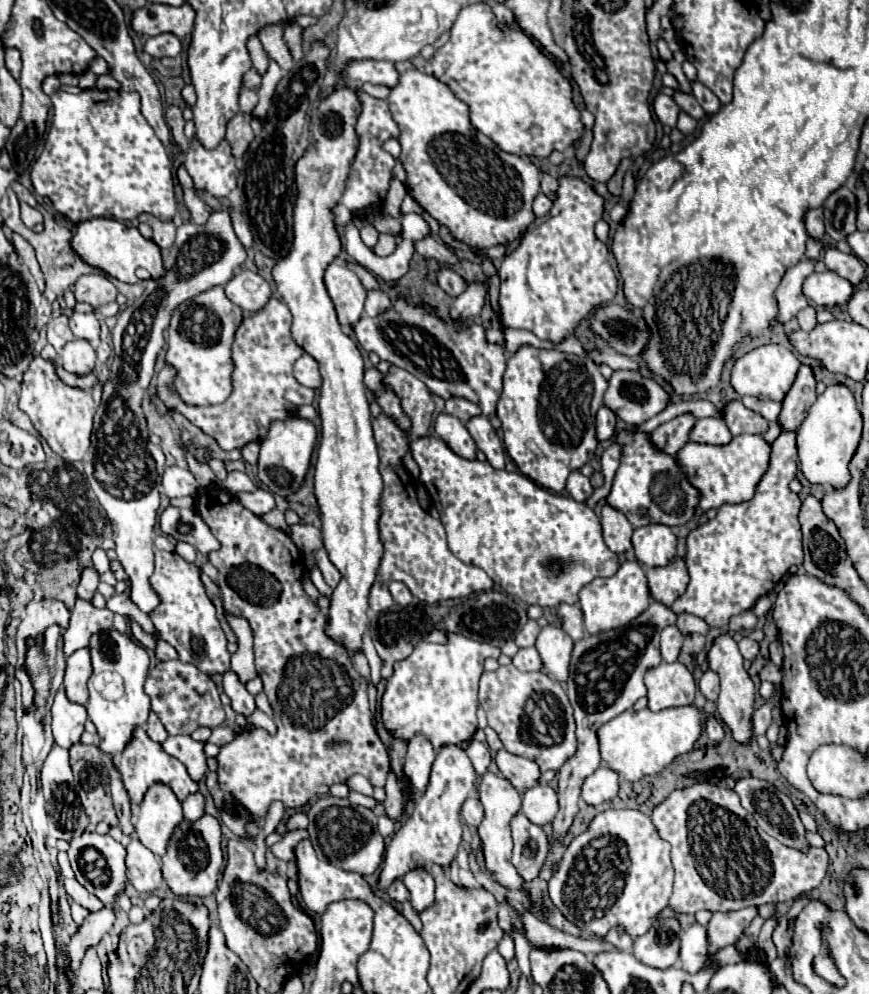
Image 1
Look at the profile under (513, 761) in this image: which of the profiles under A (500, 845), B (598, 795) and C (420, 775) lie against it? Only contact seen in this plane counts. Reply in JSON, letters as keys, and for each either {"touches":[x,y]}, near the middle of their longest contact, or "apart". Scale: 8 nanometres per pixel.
{"A":{"touches":[509,782]},"B":"apart","C":"apart"}

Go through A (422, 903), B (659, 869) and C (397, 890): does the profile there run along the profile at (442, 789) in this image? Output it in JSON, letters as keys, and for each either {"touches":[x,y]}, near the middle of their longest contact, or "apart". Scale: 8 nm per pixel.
{"A":{"touches":[414,868]},"B":"apart","C":{"touches":[392,883]}}

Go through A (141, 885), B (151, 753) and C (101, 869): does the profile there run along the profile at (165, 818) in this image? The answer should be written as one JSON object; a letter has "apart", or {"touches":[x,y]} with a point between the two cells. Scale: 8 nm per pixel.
{"A":{"touches":[148,848]},"B":{"touches":[163,784]},"C":"apart"}

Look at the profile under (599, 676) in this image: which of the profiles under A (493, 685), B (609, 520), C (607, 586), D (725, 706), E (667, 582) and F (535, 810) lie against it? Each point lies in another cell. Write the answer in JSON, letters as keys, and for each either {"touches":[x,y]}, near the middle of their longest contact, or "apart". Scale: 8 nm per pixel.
{"A":{"touches":[575,727]},"B":"apart","C":{"touches":[621,627]},"D":"apart","E":{"touches":[660,602]},"F":{"touches":[557,806]}}

